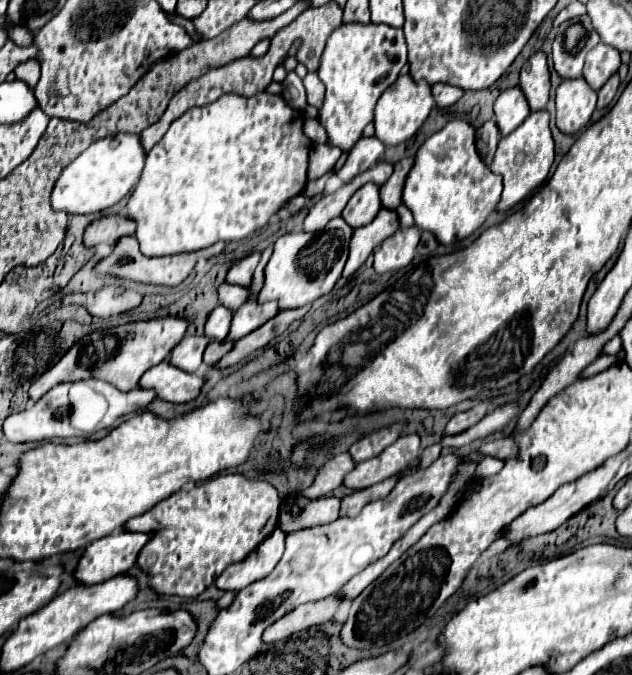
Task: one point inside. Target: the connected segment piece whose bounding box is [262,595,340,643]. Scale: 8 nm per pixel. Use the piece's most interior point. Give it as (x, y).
(312, 614)

